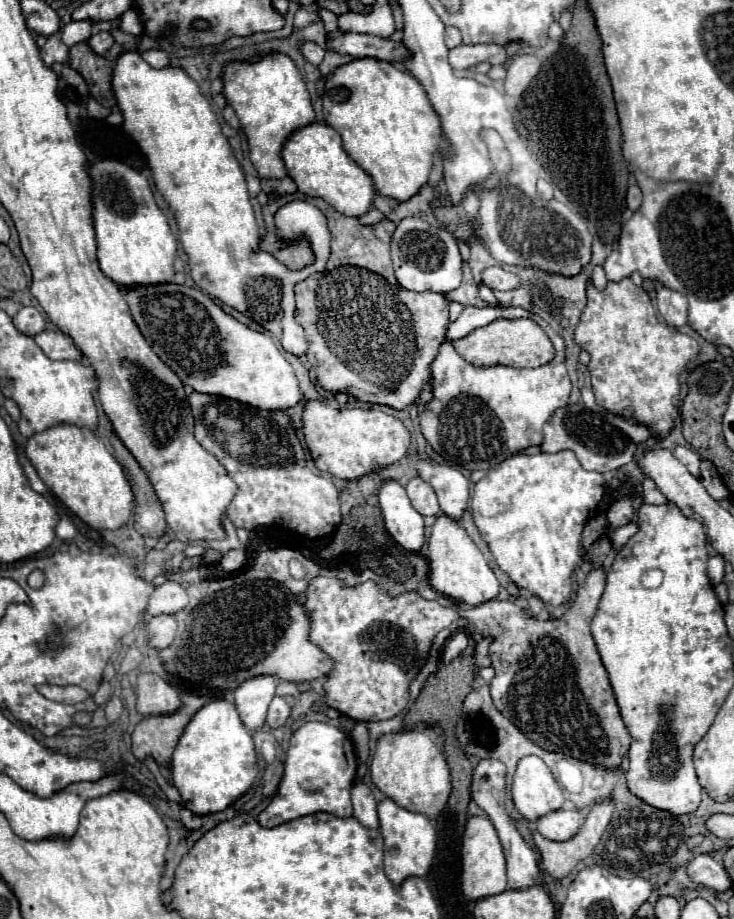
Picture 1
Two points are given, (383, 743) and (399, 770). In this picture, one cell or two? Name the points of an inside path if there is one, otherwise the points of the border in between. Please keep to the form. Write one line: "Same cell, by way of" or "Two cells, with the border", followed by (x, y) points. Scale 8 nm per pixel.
Same cell, by way of (385, 768)

